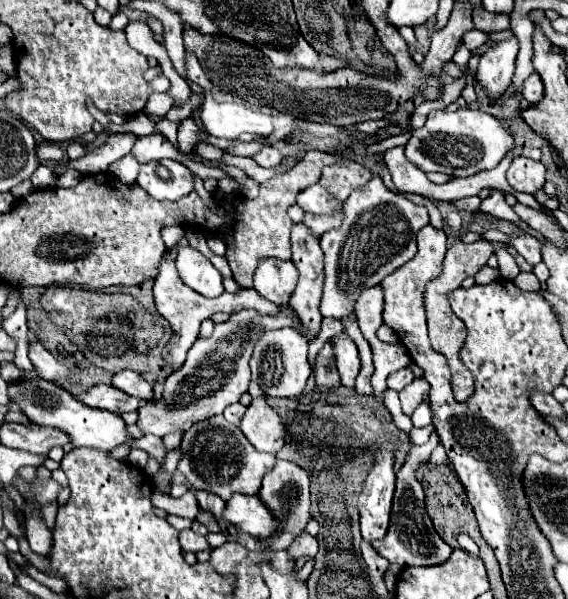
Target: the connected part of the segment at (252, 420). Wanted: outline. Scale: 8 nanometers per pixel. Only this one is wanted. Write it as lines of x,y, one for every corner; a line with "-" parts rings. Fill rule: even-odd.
257,383
249,385
249,393
253,397
253,403
247,407
239,429
257,451
277,453
283,447
283,423
279,415
265,403
263,391

